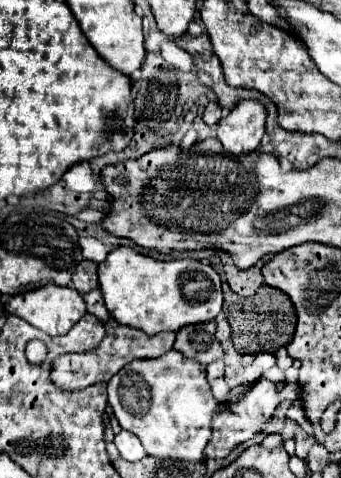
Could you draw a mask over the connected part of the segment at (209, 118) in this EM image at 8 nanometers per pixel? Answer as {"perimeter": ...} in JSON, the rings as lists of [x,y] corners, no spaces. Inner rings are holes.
{"perimeter":[[[210,102],[208,106],[206,106],[206,110],[204,110],[204,124],[208,124],[208,126],[216,126],[216,122],[220,120],[220,112],[222,112],[222,108],[218,106],[218,102]]]}

